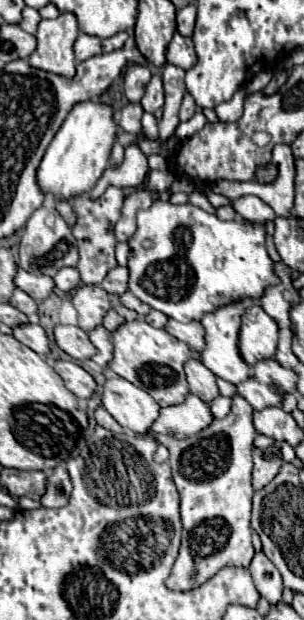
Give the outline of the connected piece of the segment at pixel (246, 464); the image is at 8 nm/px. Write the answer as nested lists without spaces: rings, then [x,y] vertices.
[[[238,395],[232,397],[232,411],[224,419],[214,419],[212,425],[196,433],[188,439],[174,439],[168,435],[154,435],[168,451],[170,451],[170,467],[172,467],[172,479],[176,483],[178,495],[180,495],[180,513],[182,513],[182,545],[178,559],[172,567],[172,573],[166,581],[168,589],[174,591],[190,591],[198,585],[204,585],[218,573],[218,569],[224,569],[226,565],[234,567],[248,567],[254,557],[252,547],[252,529],[250,529],[250,509],[252,509],[252,441],[256,437],[254,425],[252,425],[252,407]]]

